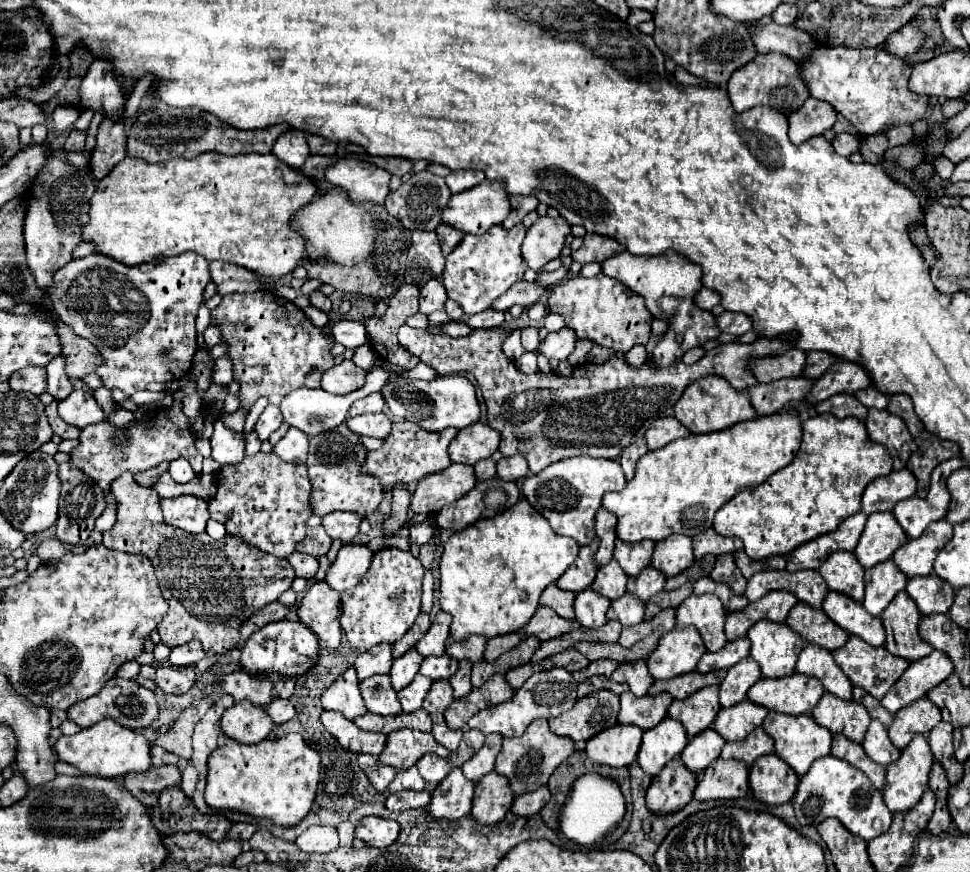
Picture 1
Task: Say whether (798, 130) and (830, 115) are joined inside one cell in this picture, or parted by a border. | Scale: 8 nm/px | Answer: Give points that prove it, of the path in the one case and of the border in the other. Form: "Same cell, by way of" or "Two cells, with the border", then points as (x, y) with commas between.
Same cell, by way of (814, 124)

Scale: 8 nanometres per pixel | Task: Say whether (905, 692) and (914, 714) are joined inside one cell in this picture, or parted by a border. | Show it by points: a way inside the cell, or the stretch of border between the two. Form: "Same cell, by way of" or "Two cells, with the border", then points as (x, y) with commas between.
Two cells, with the border (894, 716), (901, 709), (907, 708), (907, 705), (914, 704), (915, 701), (918, 701), (919, 699), (922, 699), (923, 697), (927, 696)

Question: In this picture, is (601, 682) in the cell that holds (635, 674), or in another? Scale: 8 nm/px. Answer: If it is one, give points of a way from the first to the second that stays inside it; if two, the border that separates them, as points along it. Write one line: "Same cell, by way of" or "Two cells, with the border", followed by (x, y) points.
Two cells, with the border (611, 678), (613, 681), (616, 681), (617, 683), (627, 684), (628, 690)

